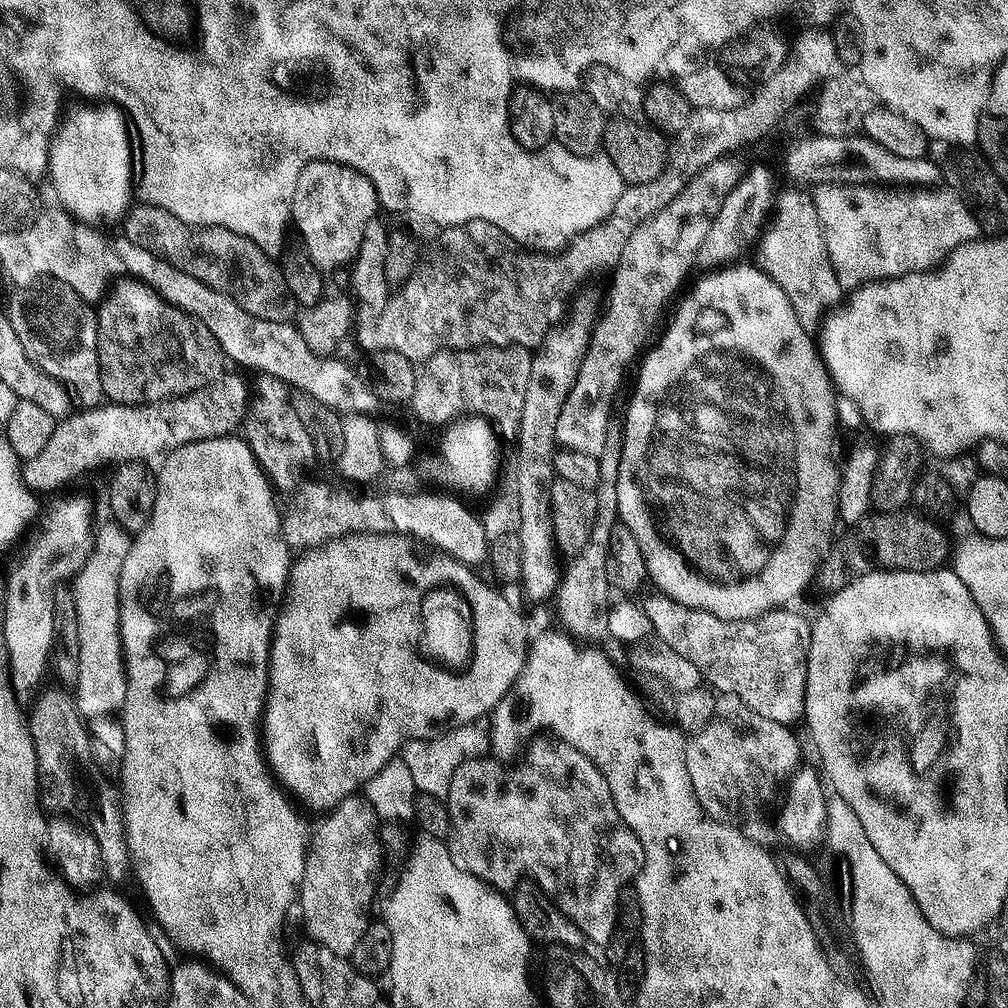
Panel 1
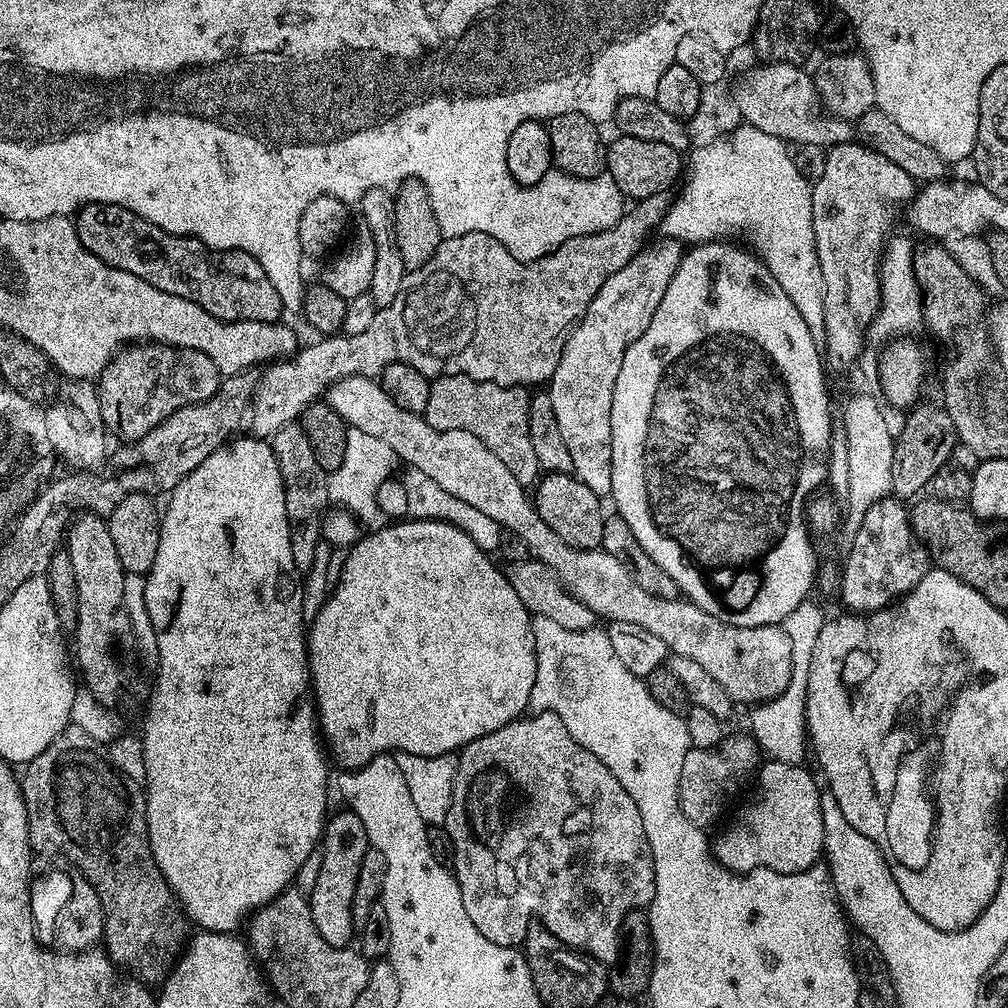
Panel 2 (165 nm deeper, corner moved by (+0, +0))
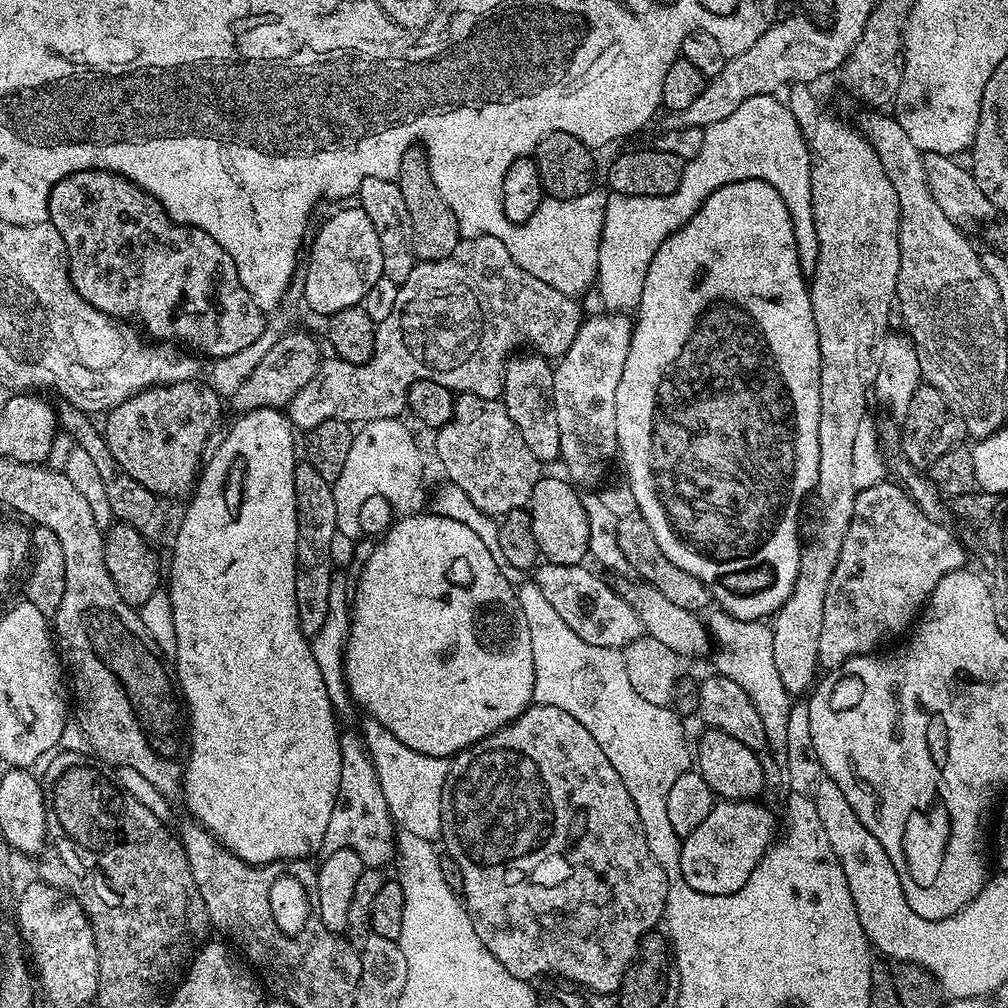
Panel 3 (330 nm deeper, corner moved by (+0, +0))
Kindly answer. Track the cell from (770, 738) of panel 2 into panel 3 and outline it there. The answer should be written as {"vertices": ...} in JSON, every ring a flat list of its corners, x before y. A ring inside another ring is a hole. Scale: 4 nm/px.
{"vertices":[[711,609,706,616,706,626,713,639,732,652,734,660,720,660,715,671,731,681,738,683,754,702,755,709,761,715,765,727,768,752,778,767,784,768,787,764,788,721,792,708,792,697,789,695,781,679,772,672,770,649,773,646,773,632,771,625,765,621,738,620,720,609]]}

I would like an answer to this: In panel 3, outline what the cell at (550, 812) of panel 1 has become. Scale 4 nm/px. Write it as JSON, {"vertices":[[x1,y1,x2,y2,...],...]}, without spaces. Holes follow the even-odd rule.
{"vertices":[[533,703,517,720,511,720,492,736,451,757,442,798,440,834,442,844,448,847,445,848,447,855,452,856,454,862,458,862,458,870,462,870,462,899,482,946,486,946,486,950,494,954,494,958,498,958,498,962,502,962,502,966,514,974,514,978,532,982,535,976,561,976,569,980,564,981,569,985,579,986,592,994,619,993,624,974,640,951,641,941,656,923,661,923,668,879,662,866,658,866,654,854,650,854,650,846,646,846,646,834,638,818,638,806,636,800,630,798,626,782,618,778,618,770,610,766,610,758,602,754,602,746,594,742,594,734,590,734,590,730,586,730,578,718,566,714,566,710,558,710,558,706]]}

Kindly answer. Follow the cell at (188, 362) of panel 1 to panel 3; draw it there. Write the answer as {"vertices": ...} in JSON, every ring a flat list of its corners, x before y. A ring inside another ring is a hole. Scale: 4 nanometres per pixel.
{"vertices":[[193,378,144,388,126,402,109,408,106,413,108,421,102,425,102,433,110,446,110,454,114,454,114,462,118,462,120,471,130,474,134,482,142,482,146,490,161,498,184,495,187,497,195,489,198,473,206,456,204,447,207,446,208,439,220,420,222,397,213,390,211,383,199,384,200,382,199,379]]}

